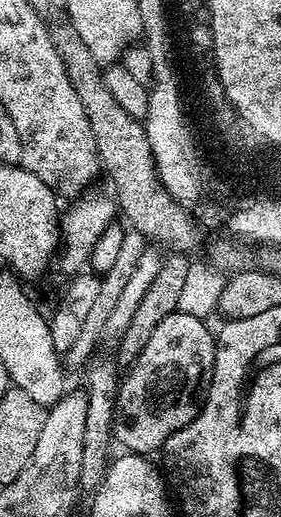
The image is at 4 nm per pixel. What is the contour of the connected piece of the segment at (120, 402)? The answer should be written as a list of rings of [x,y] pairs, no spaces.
[[[172,313],[155,327],[147,347],[120,378],[113,403],[112,436],[122,450],[153,455],[175,431],[197,418],[215,363],[215,333],[195,315]]]

